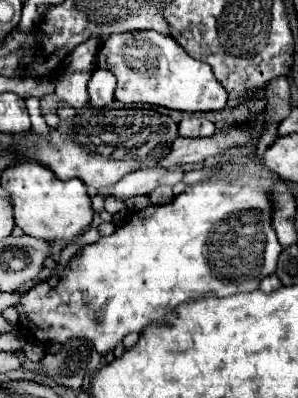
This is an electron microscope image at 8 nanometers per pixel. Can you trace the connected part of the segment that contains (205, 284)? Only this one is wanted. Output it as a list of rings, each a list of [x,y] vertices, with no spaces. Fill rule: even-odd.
[[[242,158],[240,164],[232,166],[224,166],[224,174],[226,176],[234,176],[234,182],[226,182],[226,180],[218,180],[218,178],[210,178],[206,182],[200,182],[200,184],[192,184],[192,186],[186,186],[186,190],[176,196],[172,202],[168,204],[162,204],[162,206],[148,206],[144,210],[138,210],[136,214],[130,216],[130,220],[126,224],[120,224],[116,228],[114,234],[106,236],[106,238],[100,238],[98,242],[94,244],[82,244],[80,246],[80,254],[76,254],[68,266],[64,268],[62,276],[60,276],[60,282],[56,288],[48,286],[48,282],[38,282],[34,284],[22,298],[20,302],[16,304],[18,308],[18,332],[26,338],[26,340],[38,340],[38,342],[60,342],[64,344],[66,340],[70,338],[86,338],[90,340],[98,352],[104,356],[106,352],[114,350],[114,346],[118,342],[122,342],[122,338],[128,334],[128,332],[142,332],[150,322],[158,322],[166,312],[170,312],[172,308],[176,308],[178,304],[182,302],[188,302],[188,300],[198,300],[198,298],[204,298],[202,294],[216,294],[218,298],[226,298],[226,296],[234,296],[238,292],[252,292],[260,286],[262,278],[270,276],[274,270],[276,270],[276,264],[278,264],[278,256],[282,252],[282,246],[274,234],[274,228],[272,228],[272,204],[270,204],[270,188],[278,182],[282,182],[278,176],[274,176],[262,162],[254,162],[254,160],[248,160],[248,158]]]

